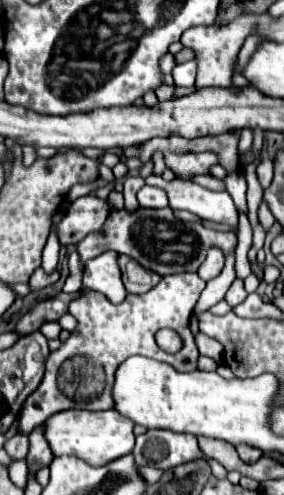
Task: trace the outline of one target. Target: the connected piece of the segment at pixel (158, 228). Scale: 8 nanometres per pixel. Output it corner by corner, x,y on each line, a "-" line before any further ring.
138,209
136,213
116,211
108,215
102,233
90,233
86,239
78,243
78,253
82,261
98,257
104,251
126,253
136,259
142,267
156,271
160,275
198,271
202,261
206,259
206,251
216,245
224,253
236,249
236,233
234,231
214,231
206,229
196,221
180,221
174,217
172,209

